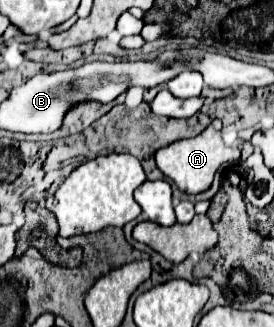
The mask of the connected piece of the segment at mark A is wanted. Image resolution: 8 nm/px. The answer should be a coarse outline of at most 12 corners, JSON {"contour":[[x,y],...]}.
{"contour":[[221,120],[199,136],[155,152],[157,168],[181,192],[211,188],[239,150],[221,138]]}

